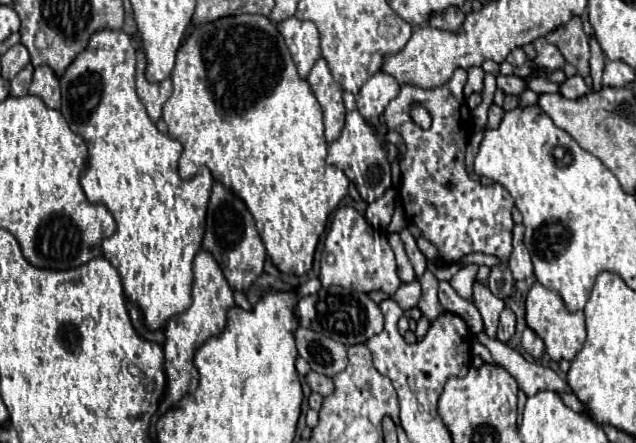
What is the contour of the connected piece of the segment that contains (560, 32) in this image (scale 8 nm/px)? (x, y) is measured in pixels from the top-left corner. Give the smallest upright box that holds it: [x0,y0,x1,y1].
[545,16,589,76]

